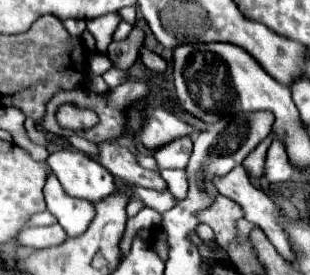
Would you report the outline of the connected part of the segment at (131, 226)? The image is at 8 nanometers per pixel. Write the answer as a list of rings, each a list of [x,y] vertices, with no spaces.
[[[149,207],[141,209],[135,217],[129,217],[129,221],[125,225],[125,235],[121,239],[121,259],[125,259],[129,255],[131,241],[133,241],[133,237],[135,237],[137,231],[151,229],[151,227],[157,229],[159,223],[161,223],[161,215],[157,211],[153,211],[153,209],[149,209]]]

